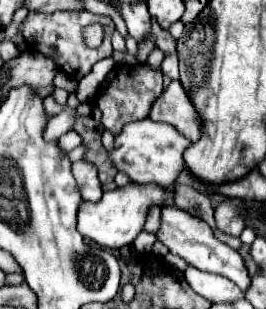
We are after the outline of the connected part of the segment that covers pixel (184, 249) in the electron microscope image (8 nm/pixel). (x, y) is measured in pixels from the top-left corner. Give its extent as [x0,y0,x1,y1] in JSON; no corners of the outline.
[156,205,250,291]

